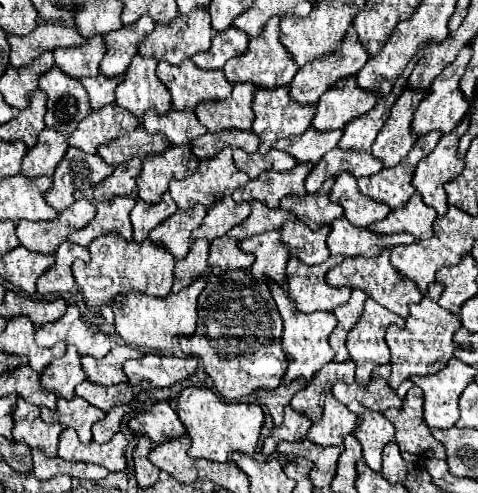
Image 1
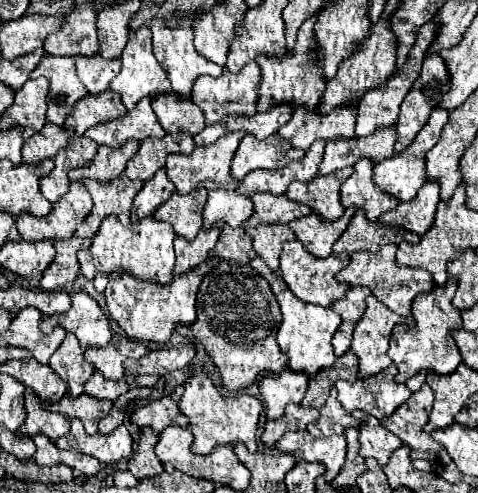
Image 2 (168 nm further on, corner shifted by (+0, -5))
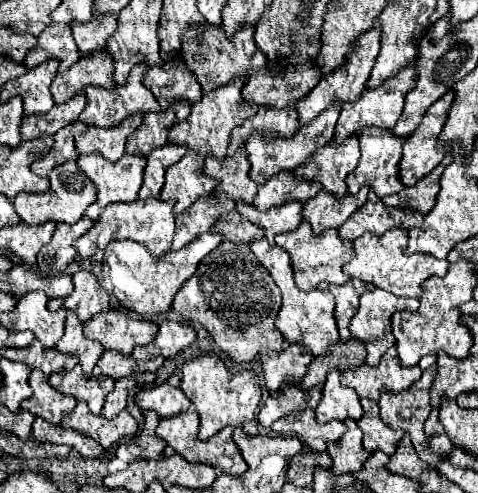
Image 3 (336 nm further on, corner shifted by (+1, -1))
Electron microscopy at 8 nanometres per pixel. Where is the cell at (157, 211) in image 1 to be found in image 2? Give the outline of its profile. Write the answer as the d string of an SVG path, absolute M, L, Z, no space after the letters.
M166 166L162 170L158 170L158 174L154 174L154 178L144 182L144 188L136 194L134 198L134 206L132 206L132 220L138 222L140 218L150 216L158 204L166 202L166 198L170 198L170 194L174 192L174 184L166 174Z

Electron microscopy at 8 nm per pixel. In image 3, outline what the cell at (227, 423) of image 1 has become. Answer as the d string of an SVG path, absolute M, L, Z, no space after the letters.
M205 354L201 358L189 360L181 366L183 370L183 380L181 380L181 390L185 396L191 400L199 414L199 440L209 440L213 434L217 434L225 426L243 426L243 430L249 436L257 434L257 422L255 422L255 412L261 402L261 386L259 378L253 370L245 370L239 374L233 374L227 370L227 362L215 354Z

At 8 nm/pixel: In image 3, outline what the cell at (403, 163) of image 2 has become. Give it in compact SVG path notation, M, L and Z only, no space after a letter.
M453 90L439 98L423 116L417 130L407 136L403 144L403 156L399 162L399 178L405 186L417 184L429 174L445 156L445 150L437 148L437 136L445 124L447 110L453 102Z

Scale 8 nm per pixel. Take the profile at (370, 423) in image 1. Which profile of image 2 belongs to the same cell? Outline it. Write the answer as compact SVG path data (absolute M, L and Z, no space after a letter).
M352 412L354 418L360 420L360 454L364 458L376 458L380 466L386 466L390 454L402 446L402 440L398 440L390 430L386 430L378 418L366 414L366 412Z

